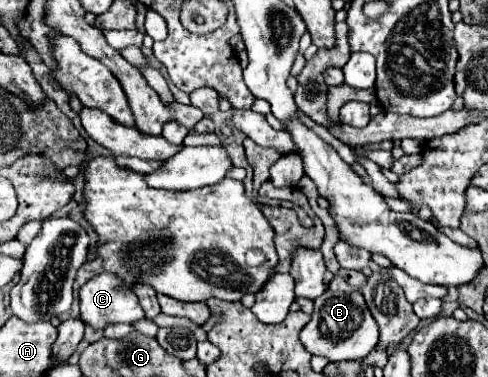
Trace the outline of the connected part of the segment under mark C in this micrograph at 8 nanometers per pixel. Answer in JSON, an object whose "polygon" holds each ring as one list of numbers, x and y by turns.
{"polygon":[[99,274,79,292,81,320,93,328,105,328,113,322,135,322,145,318,135,292,117,274]]}

